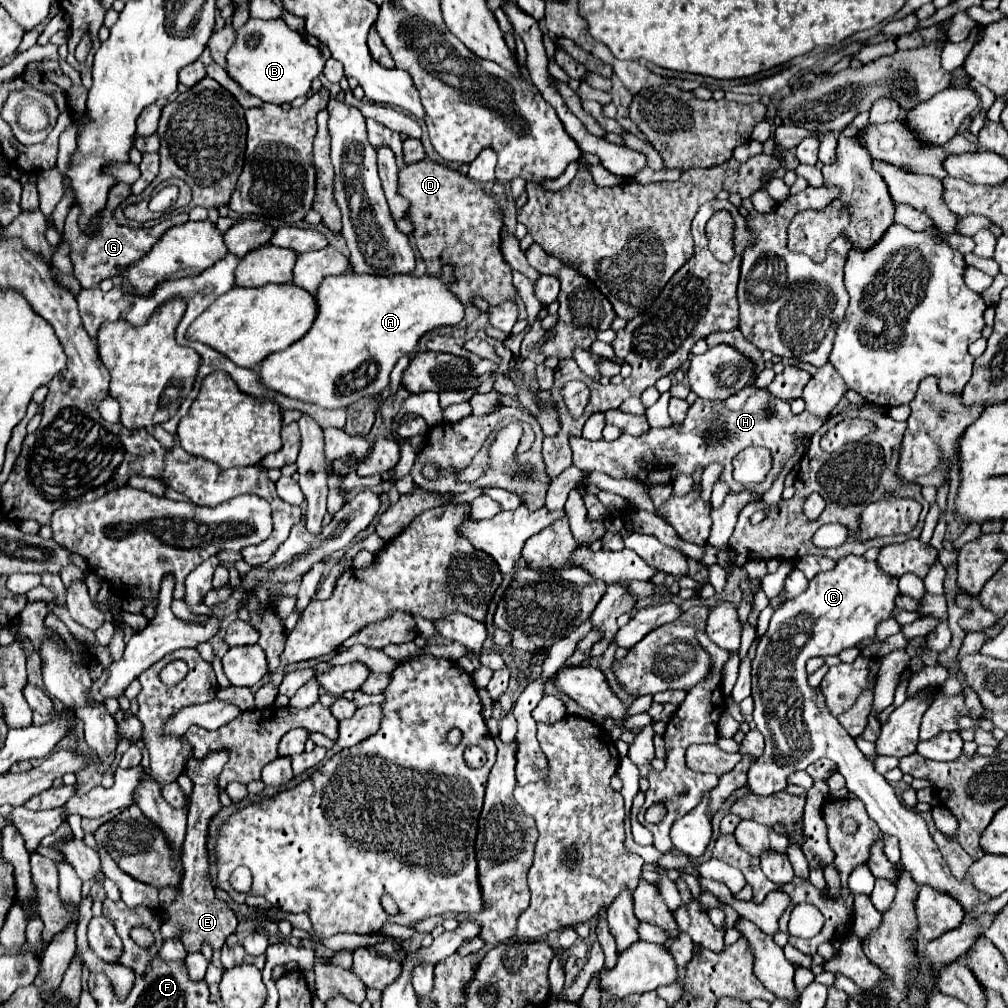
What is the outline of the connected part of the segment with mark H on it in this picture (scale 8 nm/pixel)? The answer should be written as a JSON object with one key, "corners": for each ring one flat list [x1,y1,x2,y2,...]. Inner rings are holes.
{"corners":[[745,386,743,390,729,396,727,400,697,398,691,404,687,418,681,426,671,424,667,428,649,428,641,436,621,434,613,442,571,438,573,465,581,471,607,472,611,478,637,480,645,490,651,490,655,484,673,484,679,472,693,476,695,470,705,470,709,464,719,462,723,466,719,480,729,486,729,494,739,494,743,490,765,494,771,488,775,478,767,478,761,484,745,488,743,484,739,484,731,478,733,456,737,456,747,446,767,446,773,452,775,470,779,464,783,470,783,464,795,454,793,436,797,432,813,434,819,430,819,426,823,422,825,420,821,420,809,412,793,414,791,410,785,410,785,402,769,396,767,390,761,390,757,386],[671,470,675,470,675,476]]}

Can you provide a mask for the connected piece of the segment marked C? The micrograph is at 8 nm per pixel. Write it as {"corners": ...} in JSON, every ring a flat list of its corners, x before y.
{"corners":[[843,556,841,560,837,560,833,570,821,572,817,574,813,580,809,580,809,586,803,594,799,594,797,598,791,598,789,602,785,602,781,608,775,610,769,630,765,632,765,636,761,638,759,646,757,646,757,656,753,660,753,700,755,700,755,710,753,710,753,720,757,724,757,730,765,736,765,752,763,756,749,768,749,788,759,794,759,796,771,796,775,792,781,792,787,784,787,778,797,772,797,770,805,770,809,764,813,764,819,758,829,758,837,764,837,772,841,772,847,780,847,788,865,804,869,816,877,822,877,826,881,828,883,834,889,836,897,836,899,838,899,846,901,846,901,864,903,870,911,874,911,878,919,884,919,886,933,886,941,892,951,894,953,898,959,900,959,904,965,908,965,912,969,912,971,904,981,896,971,882,961,882,957,880,951,872,949,866,945,864,941,852,937,850,937,846,933,844,933,838,927,830,925,820,921,818,919,812,915,812,913,808,907,808,895,794,893,786,875,772,873,762,857,748,855,740,845,732,845,728,837,722,837,718,831,716,825,698,819,696,809,684,807,684,807,676,805,676,805,662,813,656,833,656,839,654,841,650,853,648,859,642,863,642,865,638,873,638,877,634,877,626,891,618,893,610,895,610,895,598,899,596,899,588,897,588,897,578,893,576,885,576,885,572,881,572,881,568,877,568,875,560,867,560,865,556]]}

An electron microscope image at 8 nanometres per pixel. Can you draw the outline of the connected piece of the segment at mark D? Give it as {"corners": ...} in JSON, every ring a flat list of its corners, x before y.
{"corners":[[429,158,399,170,399,194,409,200,405,218,413,224,413,238,429,274,437,276,443,264,453,264,457,284,453,284,451,290,465,306,475,308,475,296,487,300,489,306,517,300,517,290,511,284,511,268,501,256,503,220,493,214,497,204,491,196,457,170,441,166]]}

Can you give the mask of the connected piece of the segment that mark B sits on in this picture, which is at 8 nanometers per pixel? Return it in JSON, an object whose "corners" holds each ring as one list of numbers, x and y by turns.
{"corners":[[249,18,249,22,237,30,237,42,227,54,229,76,249,94,271,104,293,102,297,96,305,96,323,68,325,58,321,50,311,46,299,32,291,30,285,20]]}

